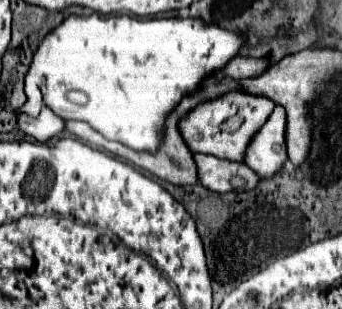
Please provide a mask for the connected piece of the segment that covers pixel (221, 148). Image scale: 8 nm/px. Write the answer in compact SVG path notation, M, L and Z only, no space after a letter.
M243 91L227 93L215 101L201 103L181 119L181 133L195 153L207 153L229 161L243 161L253 135L273 113L275 103L269 97L259 97Z

